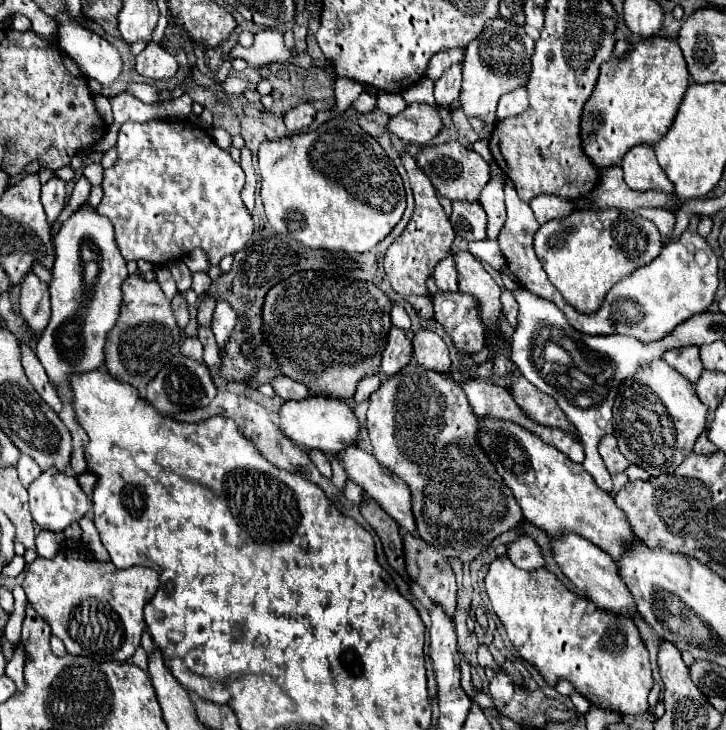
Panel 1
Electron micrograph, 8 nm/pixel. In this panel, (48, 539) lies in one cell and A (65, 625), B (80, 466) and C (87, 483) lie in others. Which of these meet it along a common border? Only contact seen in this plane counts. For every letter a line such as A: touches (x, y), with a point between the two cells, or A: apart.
A: touches (52, 557)
B: apart
C: apart

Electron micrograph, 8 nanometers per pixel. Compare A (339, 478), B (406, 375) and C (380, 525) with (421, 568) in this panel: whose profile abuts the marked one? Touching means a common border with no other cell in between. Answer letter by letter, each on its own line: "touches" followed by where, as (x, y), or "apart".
A: apart
B: touches (429, 543)
C: touches (403, 559)

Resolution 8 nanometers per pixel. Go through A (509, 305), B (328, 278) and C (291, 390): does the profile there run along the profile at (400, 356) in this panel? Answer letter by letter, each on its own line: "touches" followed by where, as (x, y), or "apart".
A: apart
B: touches (384, 347)
C: apart

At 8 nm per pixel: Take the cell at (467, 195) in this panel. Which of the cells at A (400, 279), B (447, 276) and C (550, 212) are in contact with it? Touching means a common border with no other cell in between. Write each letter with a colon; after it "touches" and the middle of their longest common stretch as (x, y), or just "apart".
A: touches (425, 174)
B: apart
C: apart

